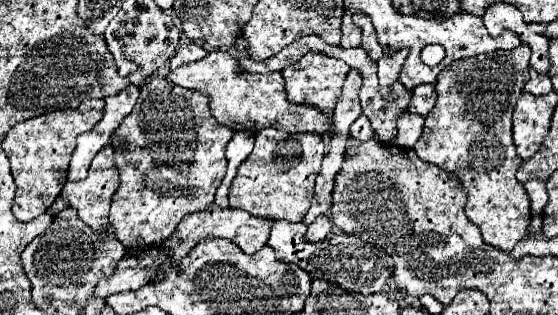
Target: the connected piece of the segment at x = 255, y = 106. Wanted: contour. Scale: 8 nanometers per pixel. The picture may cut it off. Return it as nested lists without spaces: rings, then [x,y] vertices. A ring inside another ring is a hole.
[[[224,50],[210,52],[204,60],[192,62],[188,66],[170,70],[166,78],[182,88],[192,88],[208,94],[210,110],[214,118],[228,126],[234,132],[260,132],[266,126],[274,126],[286,130],[290,134],[296,132],[314,132],[314,134],[334,134],[332,120],[312,106],[292,106],[284,98],[284,82],[280,72],[272,74],[240,74],[236,70],[236,58]]]

